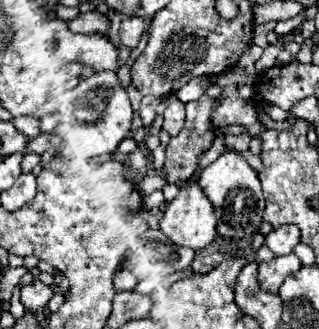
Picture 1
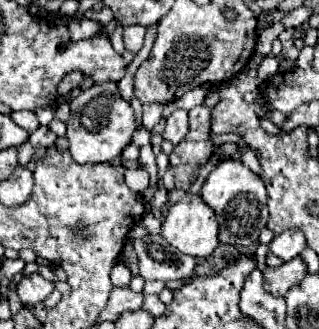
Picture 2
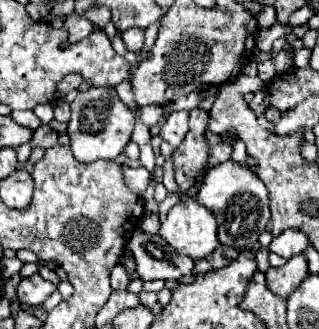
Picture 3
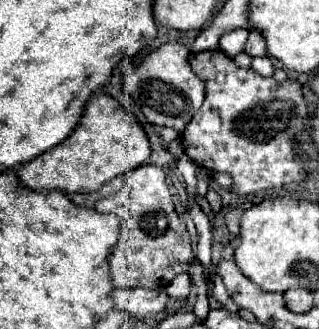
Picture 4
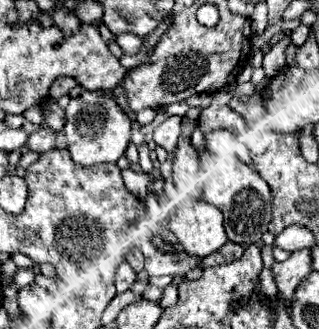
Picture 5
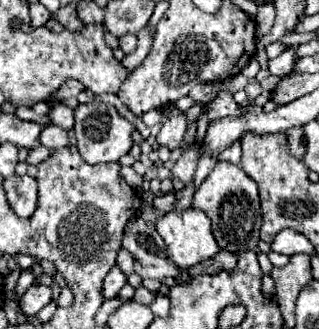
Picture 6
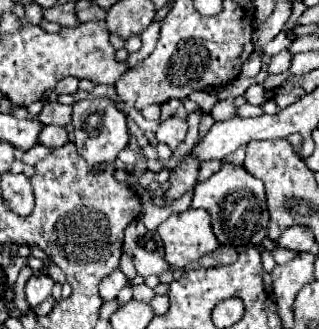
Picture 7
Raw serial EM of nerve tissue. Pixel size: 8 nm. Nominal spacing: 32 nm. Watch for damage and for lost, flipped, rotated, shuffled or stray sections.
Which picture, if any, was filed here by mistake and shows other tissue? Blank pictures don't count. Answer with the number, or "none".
4

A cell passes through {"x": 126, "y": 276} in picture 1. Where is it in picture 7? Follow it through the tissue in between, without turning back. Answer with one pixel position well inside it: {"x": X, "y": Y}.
{"x": 117, "y": 280}

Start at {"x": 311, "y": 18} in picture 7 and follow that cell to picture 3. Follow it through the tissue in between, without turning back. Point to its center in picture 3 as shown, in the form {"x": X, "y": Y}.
{"x": 301, "y": 17}

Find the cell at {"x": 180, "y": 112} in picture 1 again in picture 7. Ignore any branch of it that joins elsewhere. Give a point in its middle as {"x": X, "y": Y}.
{"x": 172, "y": 132}

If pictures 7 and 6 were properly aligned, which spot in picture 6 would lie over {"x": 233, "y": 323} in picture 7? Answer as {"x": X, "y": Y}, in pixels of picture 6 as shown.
{"x": 236, "y": 327}

